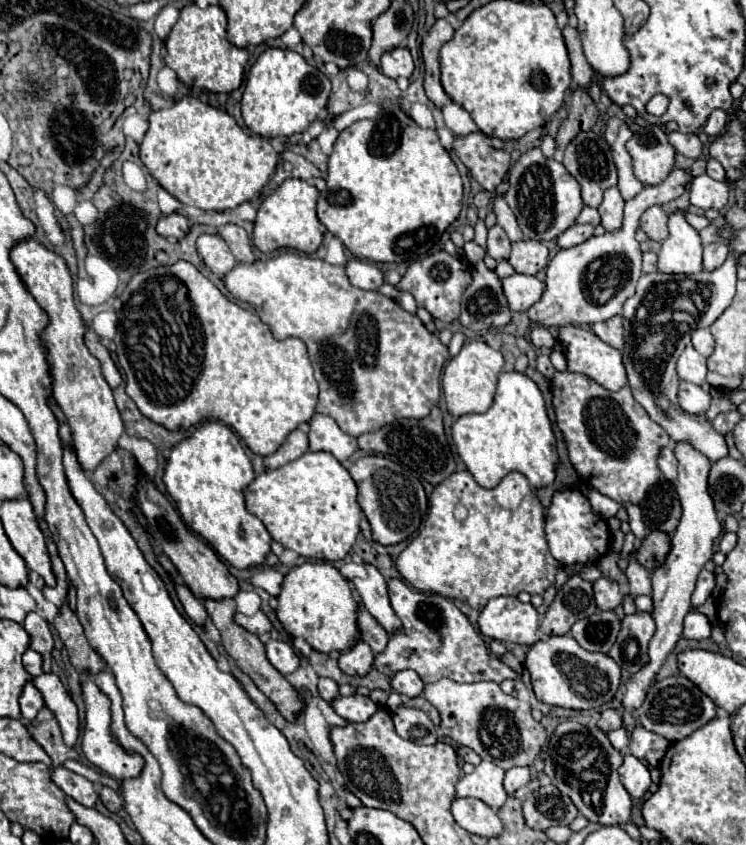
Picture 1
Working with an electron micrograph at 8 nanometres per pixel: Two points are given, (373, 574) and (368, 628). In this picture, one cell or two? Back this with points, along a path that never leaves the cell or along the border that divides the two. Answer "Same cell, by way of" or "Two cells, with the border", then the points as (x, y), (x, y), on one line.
Two cells, with the border (353, 588), (358, 592), (365, 608), (389, 634)

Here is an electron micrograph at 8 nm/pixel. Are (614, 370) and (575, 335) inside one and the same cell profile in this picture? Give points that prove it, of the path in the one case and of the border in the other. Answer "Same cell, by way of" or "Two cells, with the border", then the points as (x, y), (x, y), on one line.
Same cell, by way of (591, 357)

